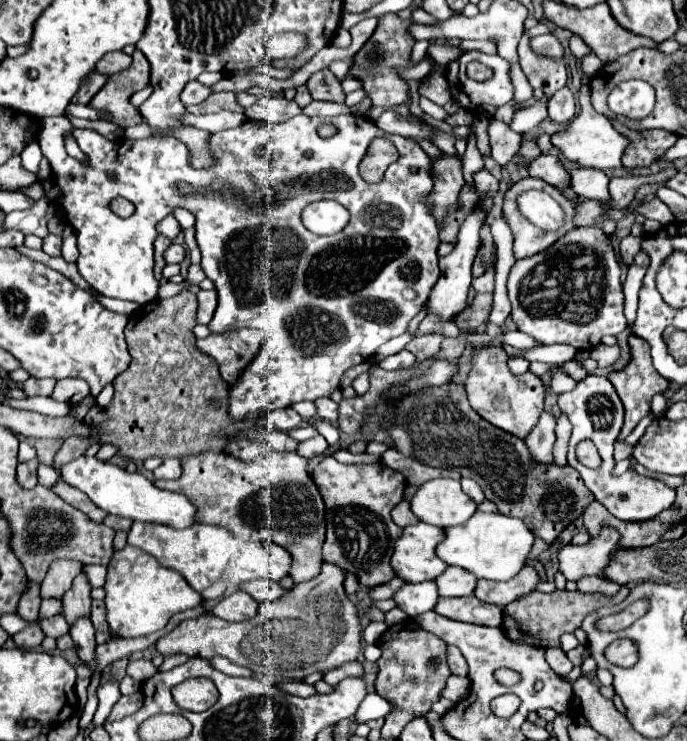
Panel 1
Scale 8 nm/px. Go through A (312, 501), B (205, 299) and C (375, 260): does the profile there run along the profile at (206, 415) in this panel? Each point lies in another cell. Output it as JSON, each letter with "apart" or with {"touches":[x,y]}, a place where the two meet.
{"A":{"touches":[200,451]},"B":{"touches":[197,306]},"C":{"touches":[227,405]}}

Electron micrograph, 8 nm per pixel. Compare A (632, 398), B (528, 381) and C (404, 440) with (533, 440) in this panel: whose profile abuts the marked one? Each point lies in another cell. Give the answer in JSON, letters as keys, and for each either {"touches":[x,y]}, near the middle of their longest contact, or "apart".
{"A":"apart","B":{"touches":[534,424]},"C":{"touches":[532,456]}}

